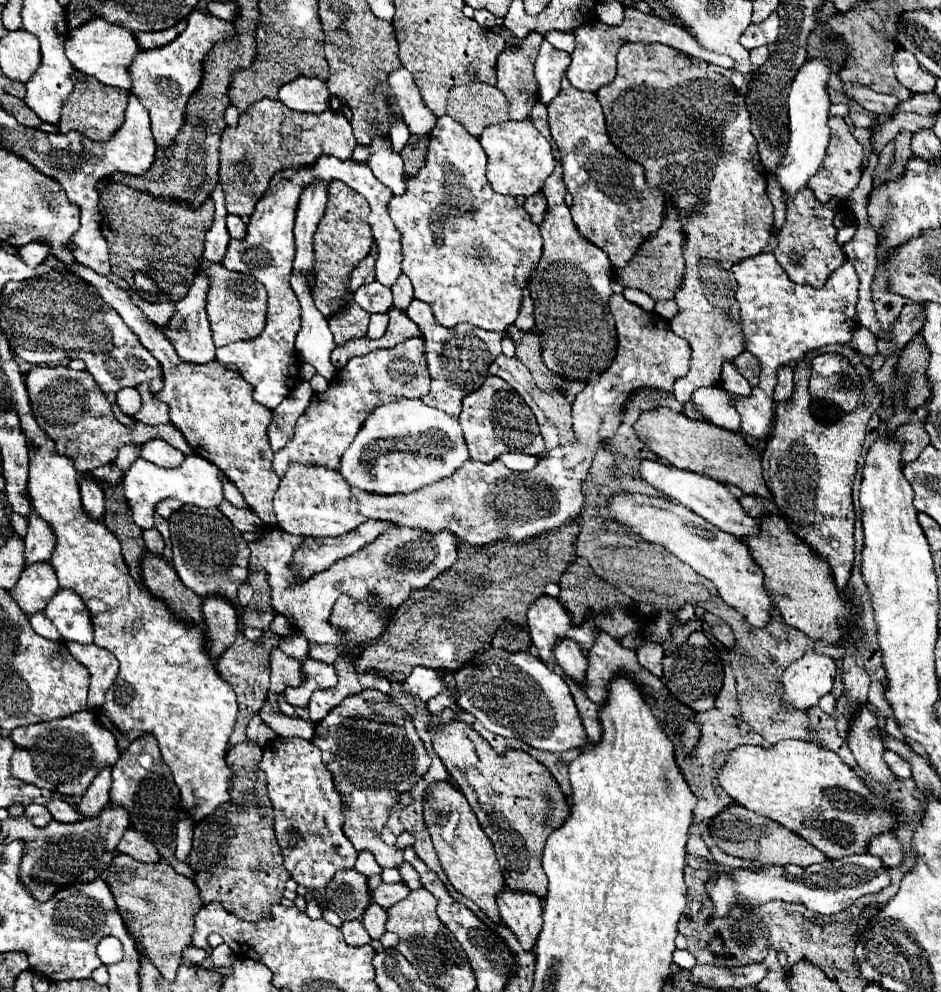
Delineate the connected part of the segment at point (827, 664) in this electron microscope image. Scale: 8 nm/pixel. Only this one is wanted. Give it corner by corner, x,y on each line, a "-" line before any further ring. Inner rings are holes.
807,648
803,658
787,666
787,670
783,672
783,704
803,710
817,706
819,698
831,692
835,674
837,666
831,656

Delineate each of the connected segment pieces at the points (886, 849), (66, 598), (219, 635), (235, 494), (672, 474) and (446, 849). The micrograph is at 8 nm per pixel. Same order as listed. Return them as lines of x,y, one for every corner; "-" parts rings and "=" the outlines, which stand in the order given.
887,832
887,834
881,834
869,842
869,854
881,856
885,866
893,868
893,866
901,866
905,850
903,850
901,840
893,832
891,834
=
59,590
45,608
45,616
57,626
63,640
93,642
93,626
83,600
73,590
=
207,598
203,600
203,616
207,624
207,638
209,638
209,652
211,658
217,660
219,654
231,642
235,642
237,634
237,616
231,602
223,598
=
223,474
223,496
237,508
245,508
245,500
241,496
241,492
237,490
237,486
=
641,460
641,474
651,486
661,490
673,502
683,504
685,508
693,510
695,514
699,514
701,518
705,518
707,522
711,522
713,526
717,526
719,530
723,530
727,534
733,534
737,538
747,538
747,536
757,536
761,530
759,522
743,510
739,500
725,486
721,486
719,482
715,482
711,478
705,478
705,476
689,472
689,470
681,470
675,466
667,466
661,462
651,462
651,460
=
447,782
433,784
425,804
425,824
433,838
433,846
439,854
441,866
453,884
453,888
465,898
473,900
481,912
485,912
495,924
501,924
501,916
497,910
497,894
505,890
505,882
499,870
499,862
495,858
495,850
483,828
479,826
469,802
465,796

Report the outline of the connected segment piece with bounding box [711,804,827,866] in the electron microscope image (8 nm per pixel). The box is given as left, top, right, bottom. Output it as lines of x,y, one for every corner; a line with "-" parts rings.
739,804
729,806
727,810
723,810
713,820
711,834
713,834
713,840
717,842
717,846
723,852
727,852
729,856
739,856
743,860
753,860
761,866
767,866
767,864
775,864
775,866
789,866
789,864
811,866
811,864
819,864
819,862
827,860
827,856
821,850
817,850
815,846
811,846
811,842
799,838
791,830
785,830
785,826
769,820
767,816
751,812
751,810
747,810

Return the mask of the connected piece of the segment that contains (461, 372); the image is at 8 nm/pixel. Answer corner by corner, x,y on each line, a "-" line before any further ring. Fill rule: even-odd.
413,300
407,308
407,316
419,326
425,340
425,358
429,362
429,374
431,374
431,390
421,400
437,410
443,410
451,416
461,414
461,400
463,396
475,392
487,378
491,362
501,354
501,340
509,338
507,332
487,332
481,328
475,328
471,324
459,324
455,328
441,326
433,310
423,304
421,300

